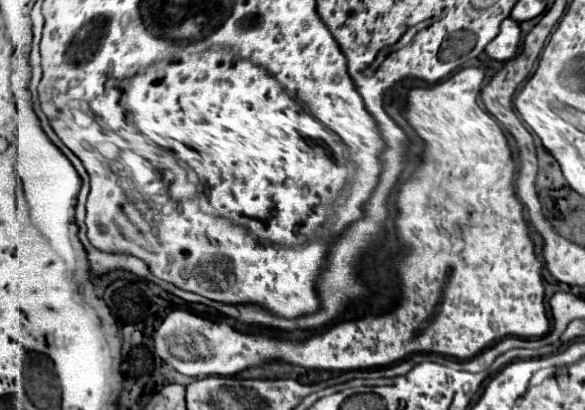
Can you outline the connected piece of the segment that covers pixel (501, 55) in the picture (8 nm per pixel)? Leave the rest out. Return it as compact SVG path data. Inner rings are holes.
M506 19L500 25L500 33L486 45L484 53L490 59L506 61L512 59L520 49L520 27L514 19Z

